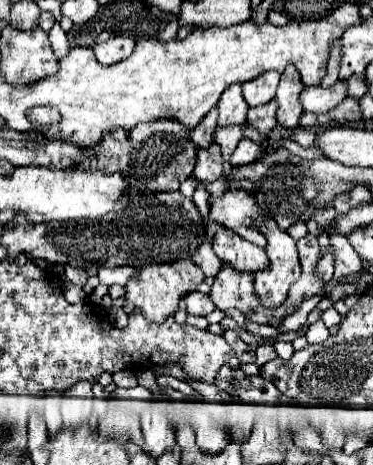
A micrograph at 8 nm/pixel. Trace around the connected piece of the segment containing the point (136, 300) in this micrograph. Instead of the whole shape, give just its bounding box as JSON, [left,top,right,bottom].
[125,259,205,323]

